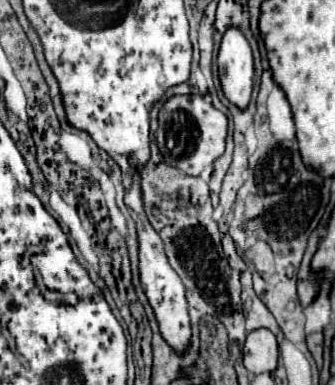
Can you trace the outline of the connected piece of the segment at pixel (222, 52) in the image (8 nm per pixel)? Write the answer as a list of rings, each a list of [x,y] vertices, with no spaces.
[[[229,27],[225,31],[217,55],[217,65],[221,69],[219,81],[225,97],[239,109],[245,109],[253,91],[255,65],[251,45],[239,27]]]

